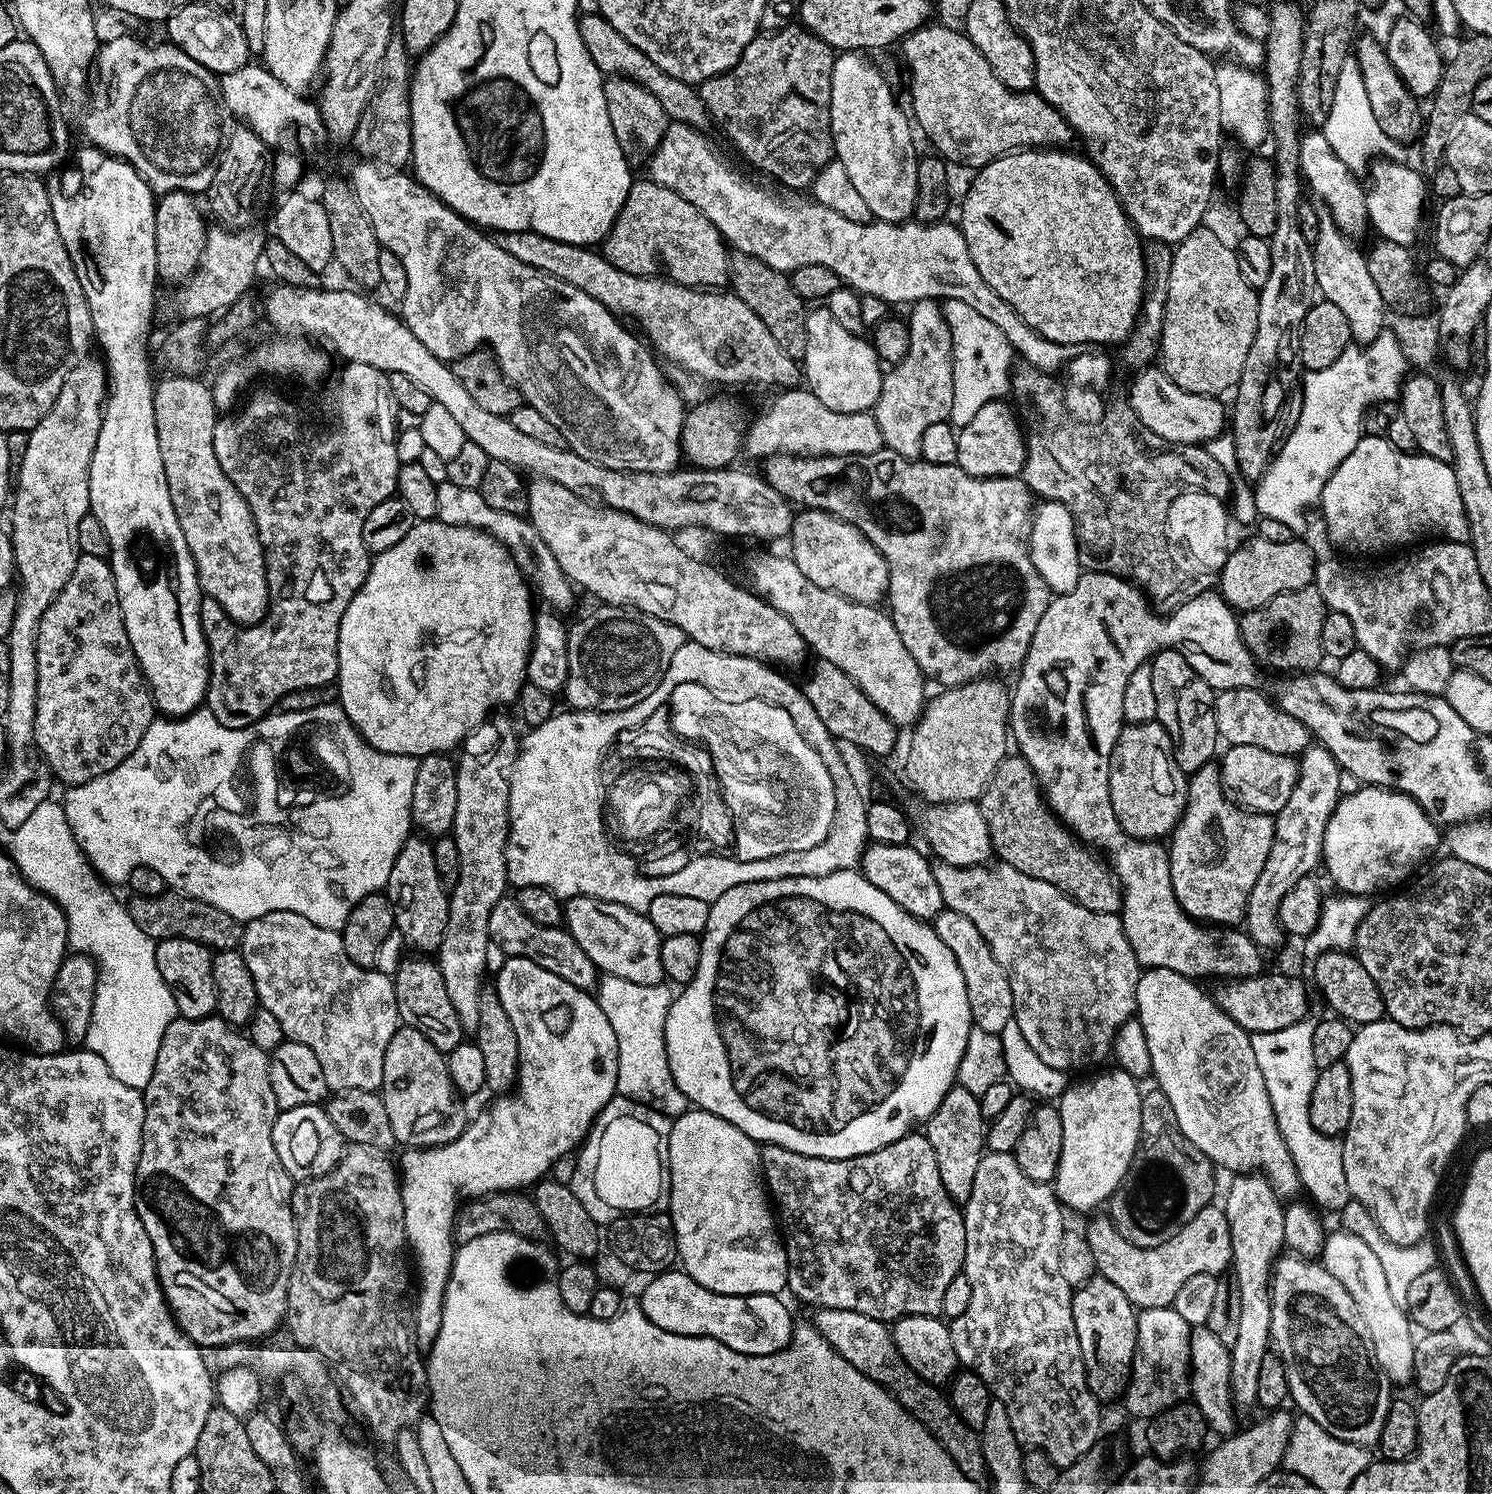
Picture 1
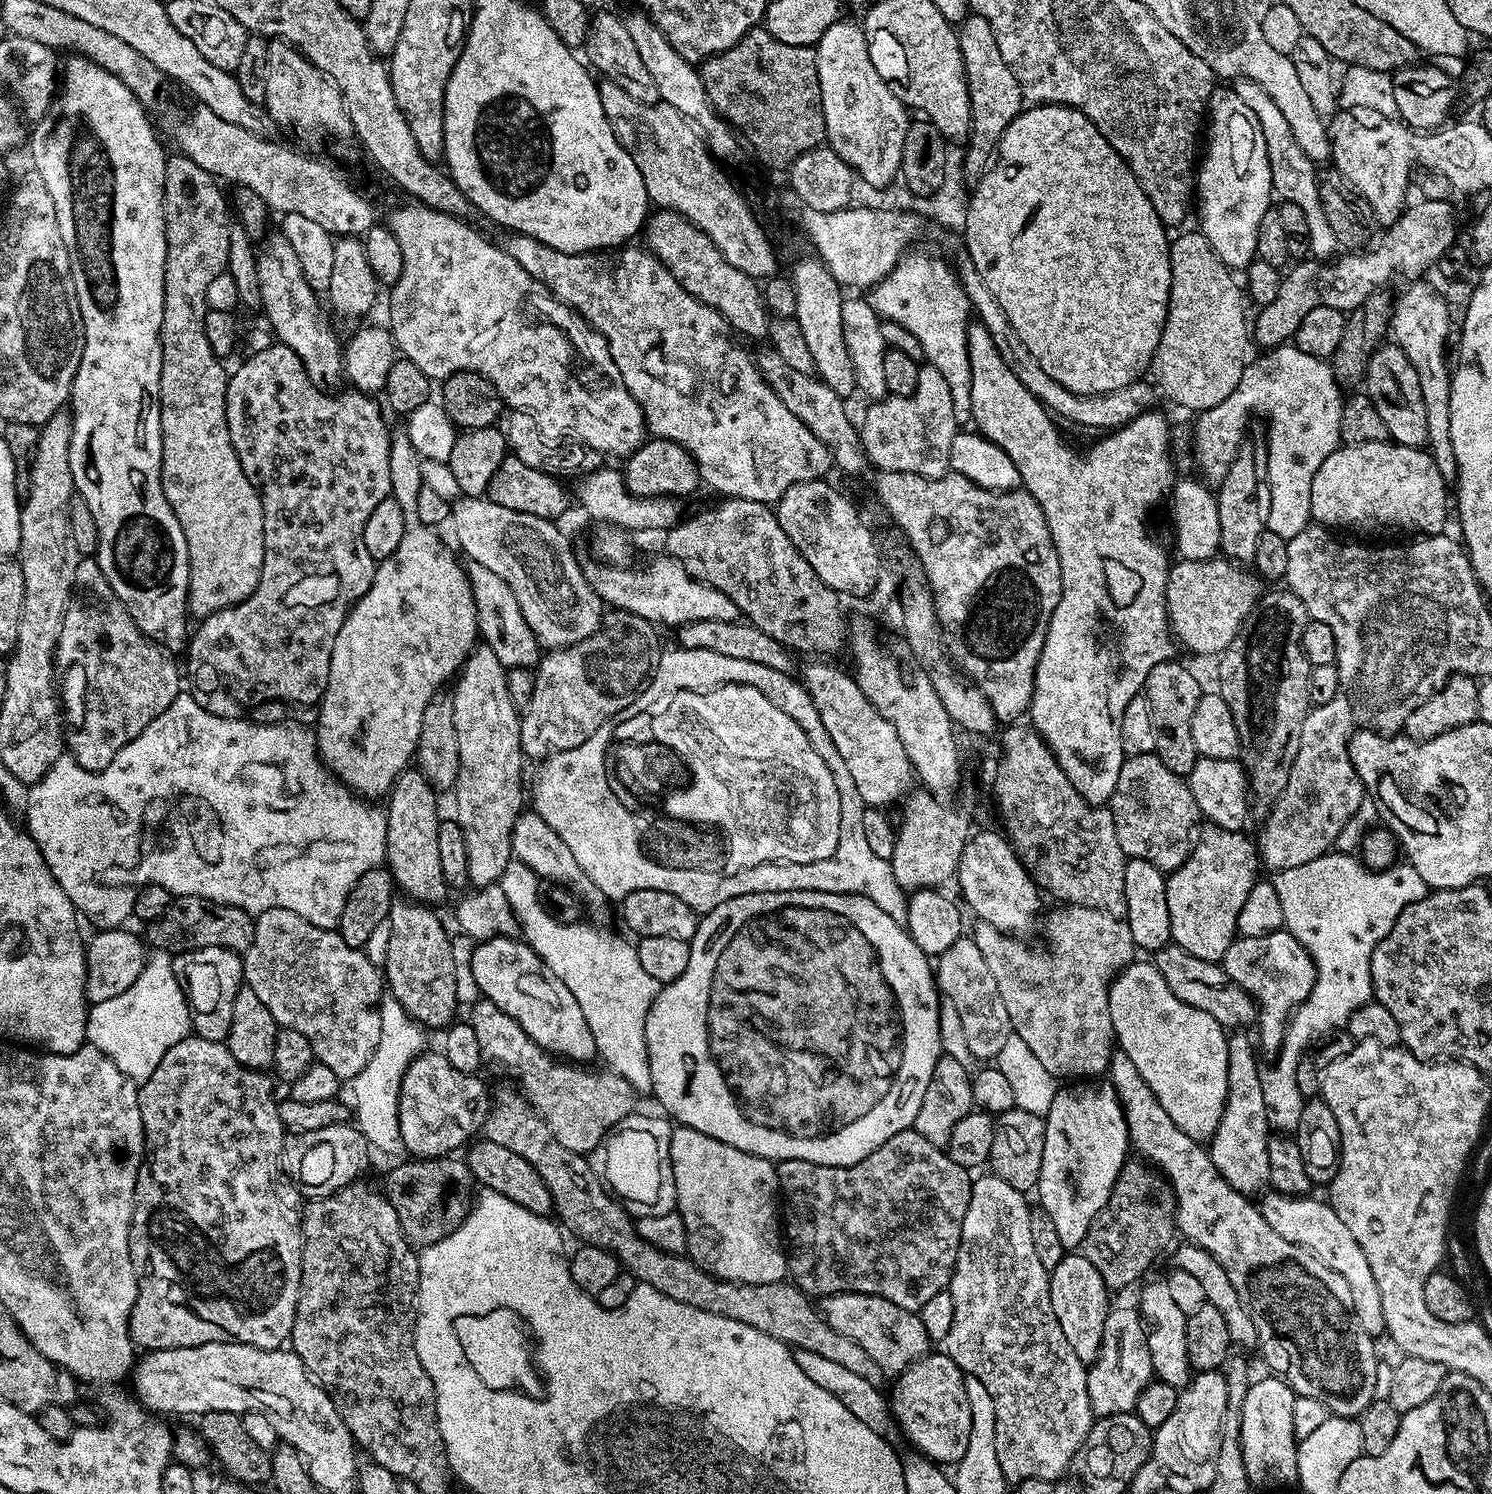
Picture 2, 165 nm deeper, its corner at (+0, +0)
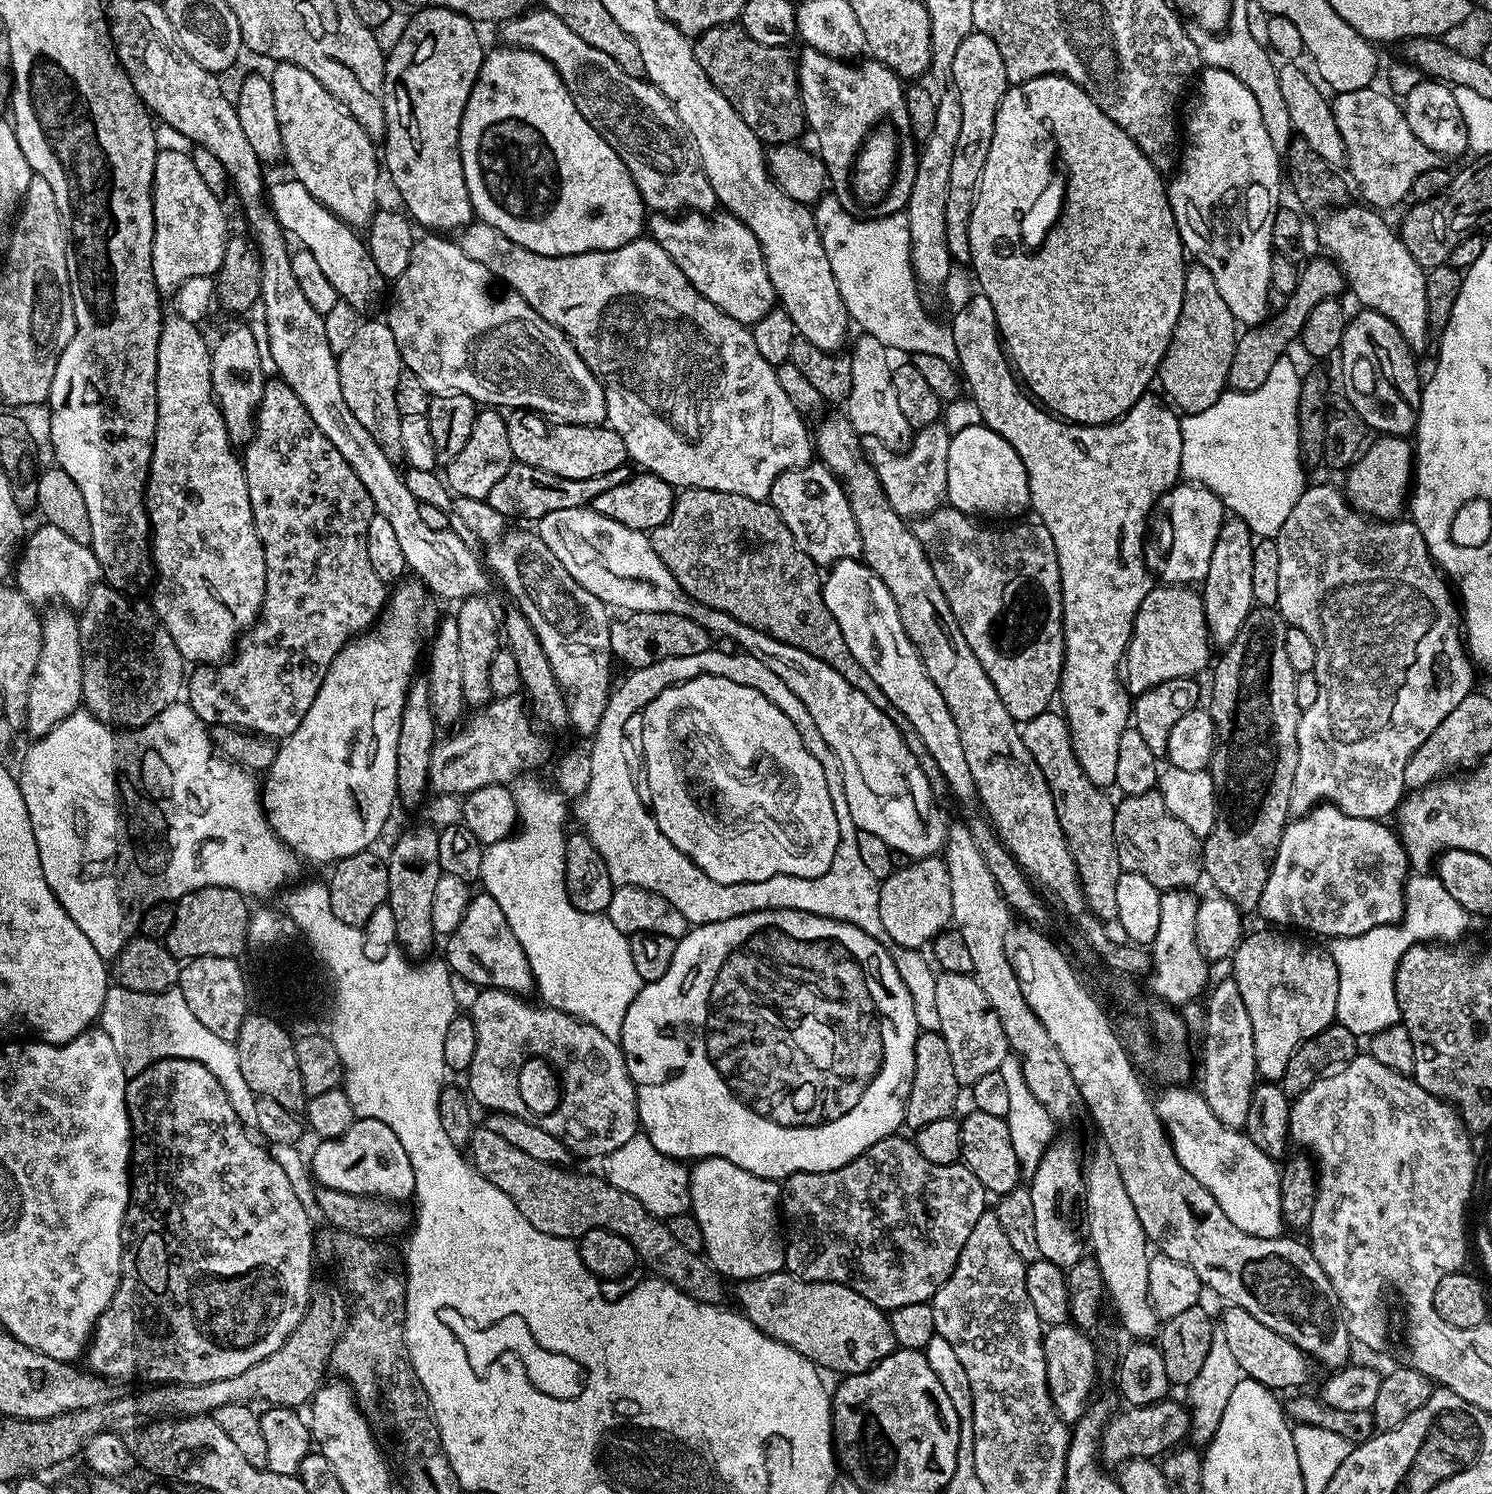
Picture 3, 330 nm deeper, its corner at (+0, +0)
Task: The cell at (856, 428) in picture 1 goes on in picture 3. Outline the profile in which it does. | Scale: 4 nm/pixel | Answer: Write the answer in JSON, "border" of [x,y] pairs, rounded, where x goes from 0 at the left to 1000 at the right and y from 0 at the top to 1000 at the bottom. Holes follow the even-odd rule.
{"border":[[[317,149],[308,153],[307,163],[308,167],[312,170],[312,173],[318,173],[318,175],[323,175],[323,178],[326,178],[326,181],[330,182],[330,185],[338,187],[337,189],[340,191],[344,195],[347,195],[350,199],[353,199],[353,202],[355,202],[355,205],[358,207],[361,207],[361,210],[363,210],[363,213],[366,213],[366,216],[369,216],[374,221],[377,221],[381,225],[381,228],[385,232],[385,234],[387,234],[387,237],[393,242],[393,245],[402,254],[402,258],[405,259],[406,264],[406,274],[408,275],[407,283],[417,293],[417,296],[421,302],[421,308],[424,311],[428,312],[431,315],[437,316],[441,320],[444,320],[446,323],[450,324],[454,328],[459,327],[473,327],[473,328],[481,328],[482,329],[489,329],[489,331],[497,331],[500,333],[505,333],[506,335],[515,335],[517,331],[517,324],[524,317],[529,315],[531,313],[540,313],[541,311],[545,310],[546,308],[546,295],[543,291],[543,286],[539,284],[540,279],[533,273],[532,269],[527,265],[524,261],[523,256],[520,252],[520,247],[516,242],[513,242],[513,240],[511,240],[511,237],[508,235],[508,231],[505,230],[503,219],[495,217],[492,213],[489,213],[488,210],[484,207],[481,207],[481,205],[479,205],[479,202],[476,202],[473,199],[471,199],[471,197],[468,197],[468,194],[465,194],[465,191],[460,186],[460,183],[457,183],[457,181],[454,181],[454,178],[449,173],[449,170],[446,170],[446,167],[444,167],[444,165],[441,165],[441,162],[436,159],[430,159],[428,161],[423,161],[420,165],[412,166],[412,167],[406,167],[405,169],[391,169],[390,170],[385,170],[384,171],[364,171],[363,170],[358,170],[358,167],[353,167],[353,165],[350,165],[347,162],[342,162],[342,159],[339,159],[339,157],[336,157],[334,154],[331,154],[331,151],[324,149]]]}

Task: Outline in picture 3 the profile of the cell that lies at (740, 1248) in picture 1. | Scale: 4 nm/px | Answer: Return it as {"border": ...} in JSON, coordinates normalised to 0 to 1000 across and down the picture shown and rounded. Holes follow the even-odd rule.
{"border":[[[473,774],[463,780],[462,812],[470,821],[471,840],[483,855],[491,858],[505,857],[525,849],[526,831],[520,825],[524,819],[523,793],[514,790],[487,775]]]}

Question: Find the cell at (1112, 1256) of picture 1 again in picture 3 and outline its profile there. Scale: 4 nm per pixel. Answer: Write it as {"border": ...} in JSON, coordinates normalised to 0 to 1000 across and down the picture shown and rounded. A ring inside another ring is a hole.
{"border":[[[823,874],[821,876],[819,888],[823,893],[824,904],[827,906],[827,910],[829,910],[832,919],[836,923],[846,925],[853,930],[859,930],[858,929],[866,929],[863,930],[869,930],[871,930],[869,929],[871,926],[876,925],[878,909],[870,900],[862,896],[859,896],[859,893],[854,893],[854,890],[851,890],[851,888],[846,888],[846,885],[843,885],[843,882],[840,882],[840,880],[836,879],[836,877],[832,877],[828,874]]]}

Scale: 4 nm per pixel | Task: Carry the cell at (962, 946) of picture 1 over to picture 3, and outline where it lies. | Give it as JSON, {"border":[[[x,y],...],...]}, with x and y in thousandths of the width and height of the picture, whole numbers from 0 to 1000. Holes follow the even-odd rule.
{"border":[[[630,651],[627,655],[627,667],[630,691],[634,695],[634,700],[637,700],[639,720],[643,726],[651,727],[655,722],[670,718],[672,709],[677,704],[674,689],[672,689],[672,684],[653,653]]]}

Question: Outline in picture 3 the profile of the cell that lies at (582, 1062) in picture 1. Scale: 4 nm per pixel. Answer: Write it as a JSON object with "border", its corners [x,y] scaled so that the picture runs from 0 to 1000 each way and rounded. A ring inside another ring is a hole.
{"border":[[[324,596],[322,600],[317,599],[312,606],[312,612],[310,612],[310,617],[307,617],[307,622],[300,627],[300,640],[299,645],[306,654],[308,653],[320,662],[336,661],[347,665],[356,665],[358,661],[355,644],[345,625],[342,622],[342,617],[339,617],[338,606],[330,600],[329,596]]]}

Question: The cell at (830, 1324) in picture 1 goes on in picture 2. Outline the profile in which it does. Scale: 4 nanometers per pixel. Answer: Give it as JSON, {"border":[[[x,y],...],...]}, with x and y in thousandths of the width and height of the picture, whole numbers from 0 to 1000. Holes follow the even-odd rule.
{"border":[[[345,728],[343,728],[335,728],[333,731],[332,729],[323,756],[324,762],[334,764],[334,767],[339,767],[339,770],[345,770],[345,772],[353,775],[353,778],[361,783],[363,791],[366,791],[366,797],[369,797],[372,813],[375,813],[375,819],[379,823],[381,821],[389,833],[410,838],[418,851],[422,852],[428,859],[438,861],[438,863],[446,866],[446,869],[452,869],[452,871],[460,871],[460,874],[465,874],[484,882],[492,882],[492,885],[500,885],[500,888],[505,888],[505,890],[516,893],[516,896],[524,898],[530,903],[551,906],[555,911],[567,914],[570,919],[582,923],[586,927],[590,926],[590,915],[580,906],[580,904],[578,904],[575,898],[570,898],[570,896],[562,893],[559,888],[552,884],[549,878],[542,873],[542,868],[533,859],[525,857],[513,859],[483,857],[468,849],[460,840],[444,838],[430,829],[426,823],[425,814],[420,811],[422,809],[408,797],[400,785],[400,788],[397,785],[395,774],[379,770],[379,767],[371,762],[369,754],[366,754],[355,737]]]}

